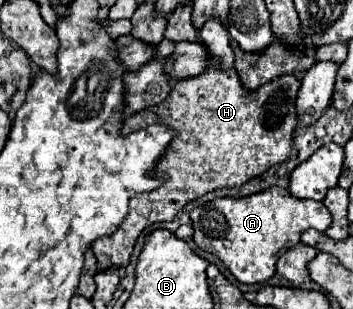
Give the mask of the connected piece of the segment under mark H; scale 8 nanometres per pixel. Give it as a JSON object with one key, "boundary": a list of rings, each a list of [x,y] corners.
{"boundary":[[[208,68],[204,74],[178,80],[162,104],[128,116],[124,120],[122,134],[136,132],[140,122],[144,122],[146,126],[166,124],[168,128],[174,128],[174,138],[150,172],[162,184],[148,194],[132,196],[128,216],[114,236],[104,236],[90,244],[98,260],[98,270],[128,264],[140,232],[150,224],[172,222],[188,202],[204,196],[206,192],[226,186],[242,186],[250,178],[256,178],[286,160],[298,122],[294,108],[298,88],[300,80],[294,74],[288,74],[250,92],[242,88],[234,68],[230,72],[214,72]]]}

